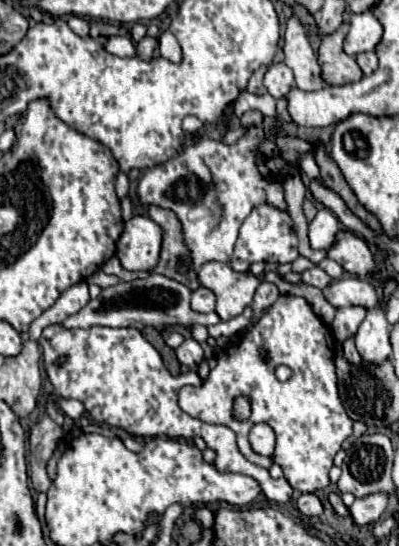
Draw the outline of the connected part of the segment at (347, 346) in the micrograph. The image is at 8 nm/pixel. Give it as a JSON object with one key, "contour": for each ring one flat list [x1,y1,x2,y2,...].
{"contour":[[346,338,344,344,342,344,342,348,344,348,344,356,346,356,346,360,348,360,350,364,360,364,362,358,360,358,356,346,354,346,354,338]]}

